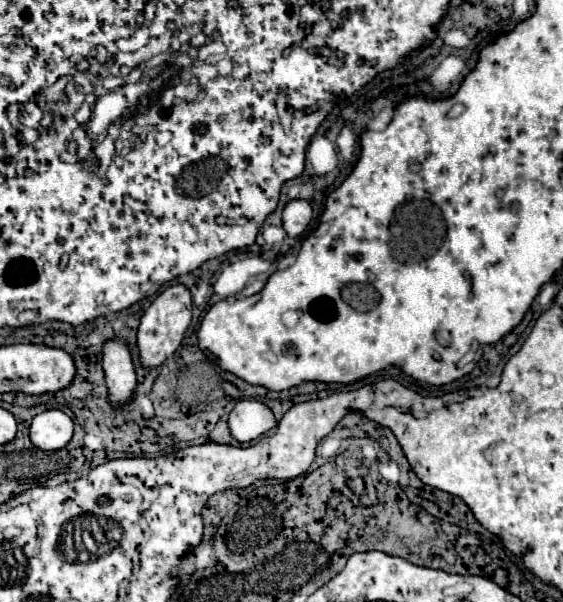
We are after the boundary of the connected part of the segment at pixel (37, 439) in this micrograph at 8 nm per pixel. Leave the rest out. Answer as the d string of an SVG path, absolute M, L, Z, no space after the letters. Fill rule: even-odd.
M44 410L30 424L30 440L40 450L60 450L72 438L74 422L62 410Z

